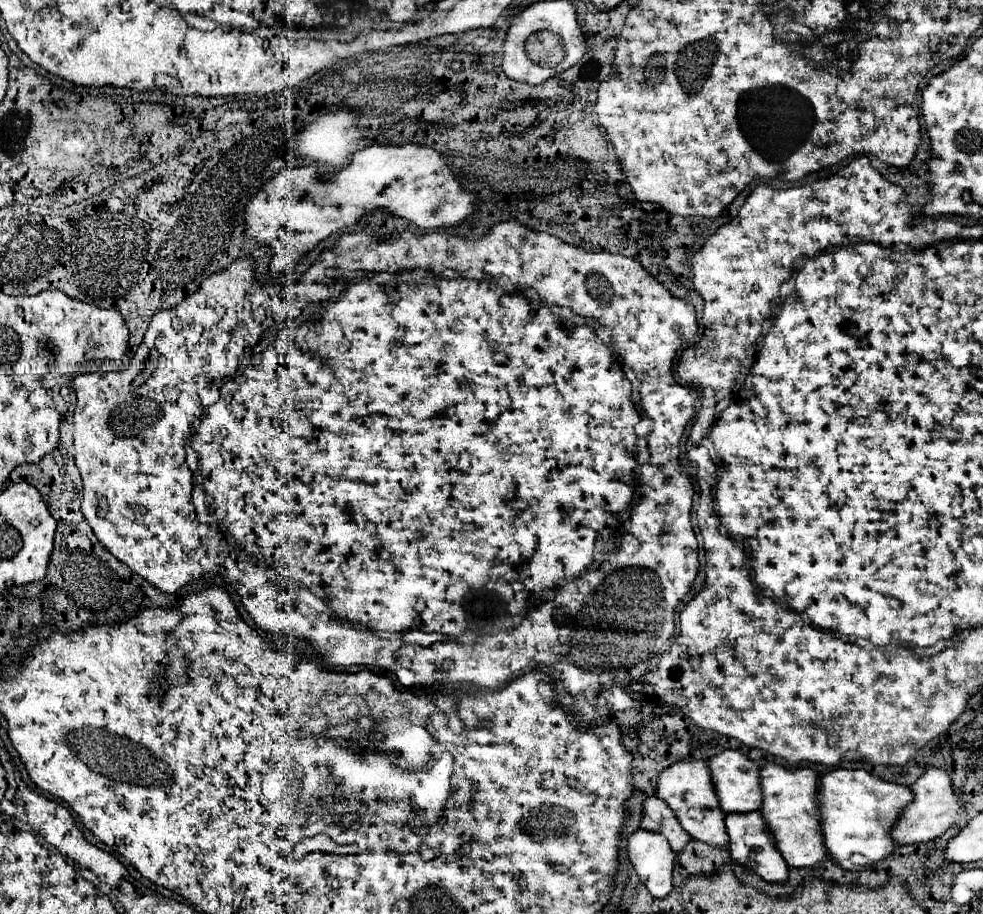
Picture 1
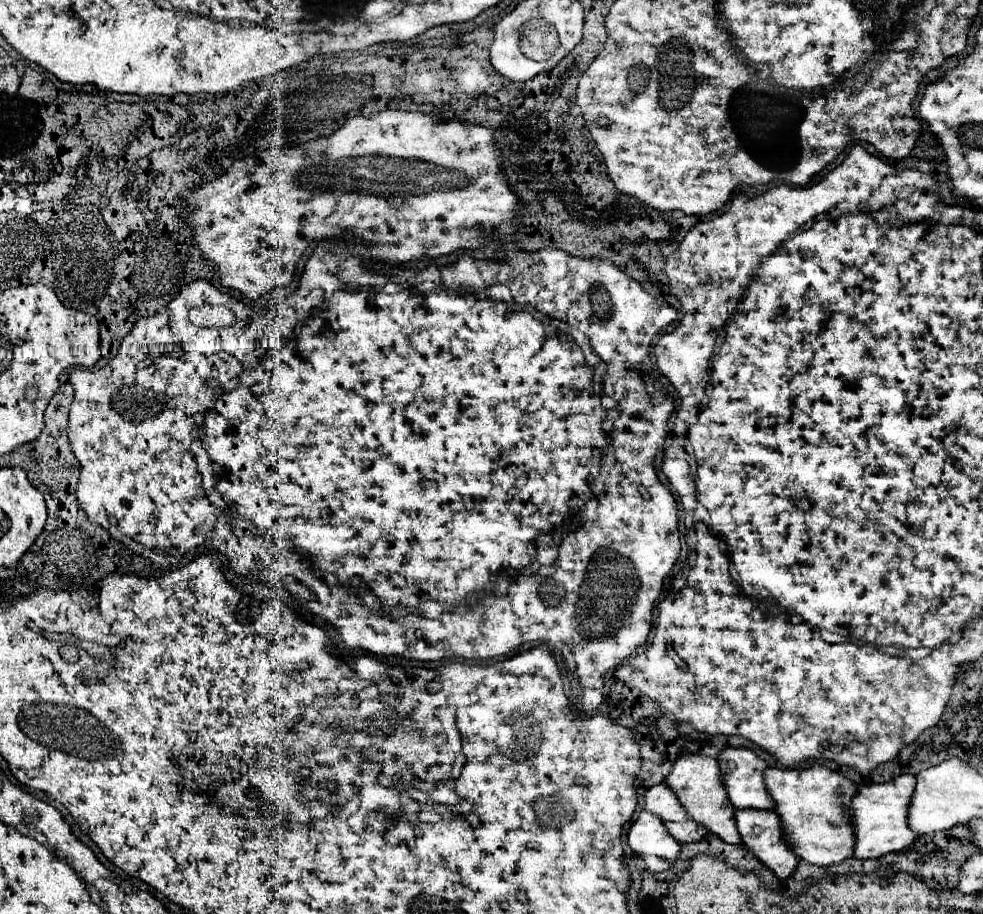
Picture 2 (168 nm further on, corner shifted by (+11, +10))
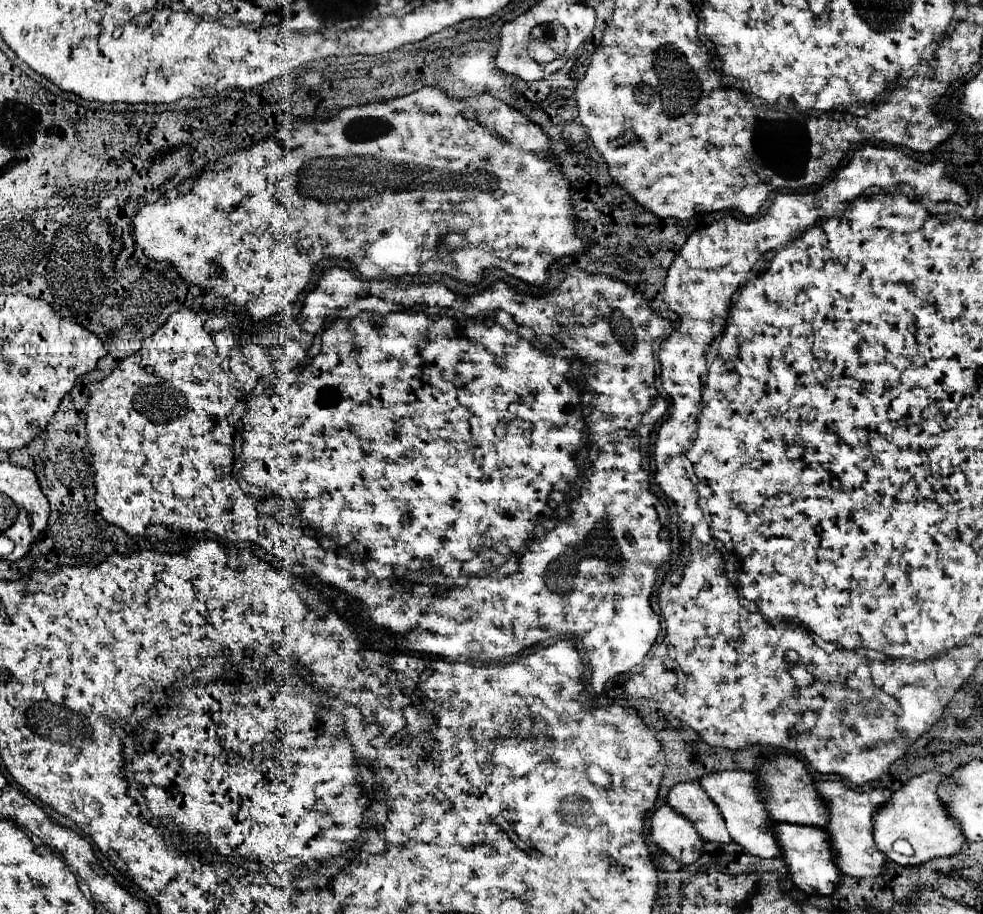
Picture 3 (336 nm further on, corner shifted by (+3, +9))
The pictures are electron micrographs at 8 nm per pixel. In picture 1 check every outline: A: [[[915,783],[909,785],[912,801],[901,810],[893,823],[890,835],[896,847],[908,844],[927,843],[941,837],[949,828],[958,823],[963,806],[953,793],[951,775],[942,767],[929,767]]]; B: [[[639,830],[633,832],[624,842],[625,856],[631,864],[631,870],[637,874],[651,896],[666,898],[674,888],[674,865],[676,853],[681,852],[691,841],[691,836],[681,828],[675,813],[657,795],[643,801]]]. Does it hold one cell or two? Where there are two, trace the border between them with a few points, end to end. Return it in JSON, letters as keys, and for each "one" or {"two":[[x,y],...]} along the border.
{"A":"one","B":{"two":[[639,829],[659,832],[668,841],[669,847],[675,853]]}}

